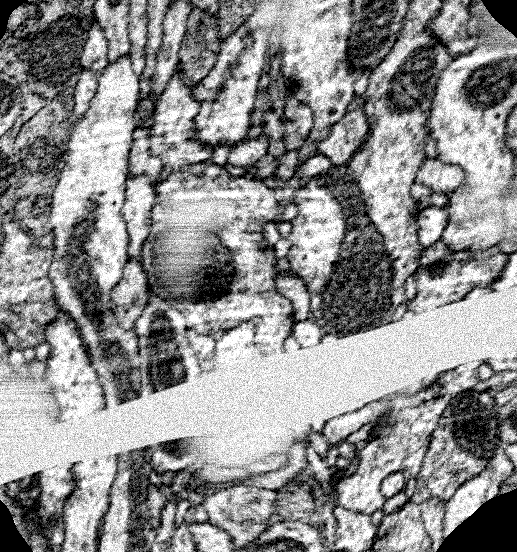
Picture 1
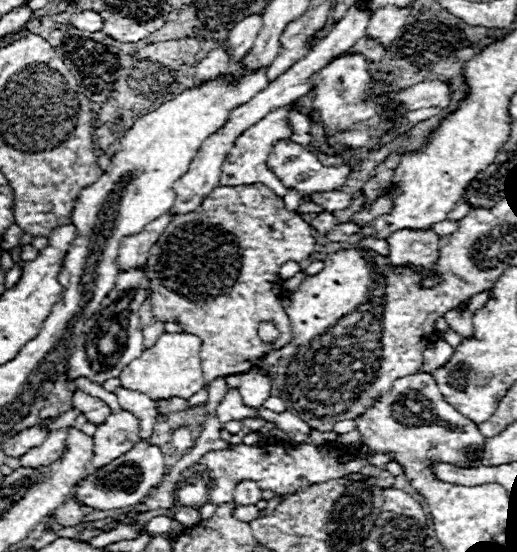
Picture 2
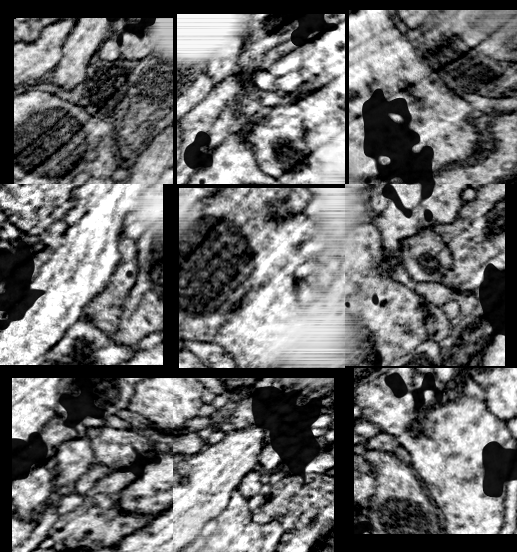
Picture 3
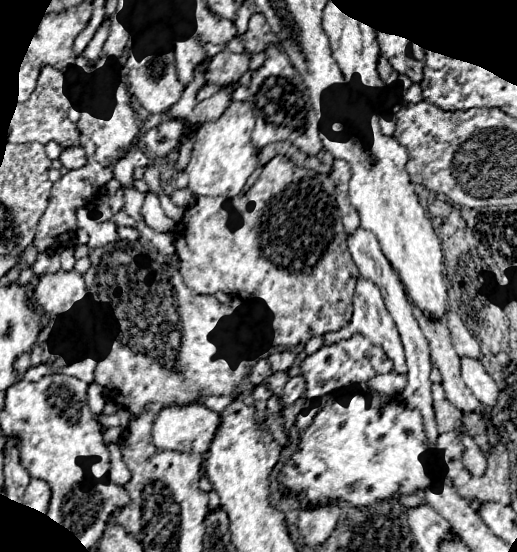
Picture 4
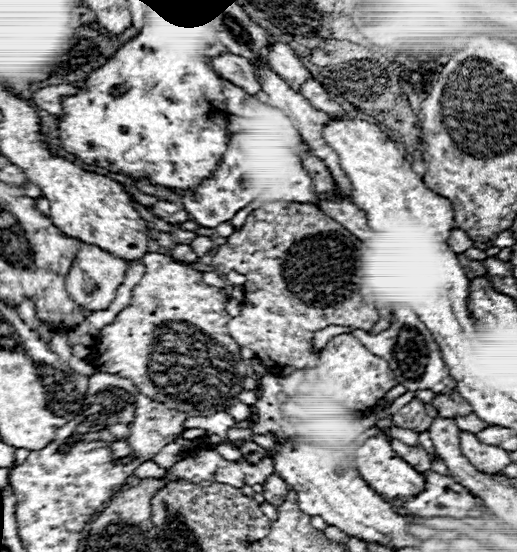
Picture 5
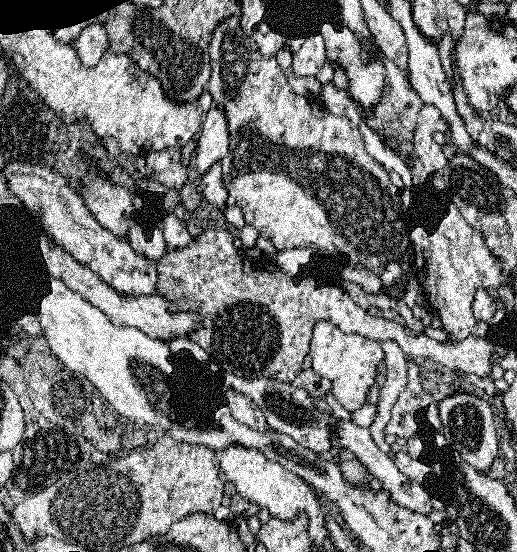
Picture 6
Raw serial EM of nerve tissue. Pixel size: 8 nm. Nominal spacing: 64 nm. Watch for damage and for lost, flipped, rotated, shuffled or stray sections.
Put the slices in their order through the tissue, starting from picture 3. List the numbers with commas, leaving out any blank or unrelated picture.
3, 5, 4, 2, 1, 6

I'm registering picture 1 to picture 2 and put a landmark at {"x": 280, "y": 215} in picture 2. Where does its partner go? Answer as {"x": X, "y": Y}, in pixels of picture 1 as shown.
{"x": 224, "y": 185}

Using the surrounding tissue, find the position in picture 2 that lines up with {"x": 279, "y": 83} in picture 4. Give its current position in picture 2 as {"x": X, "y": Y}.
{"x": 90, "y": 362}

